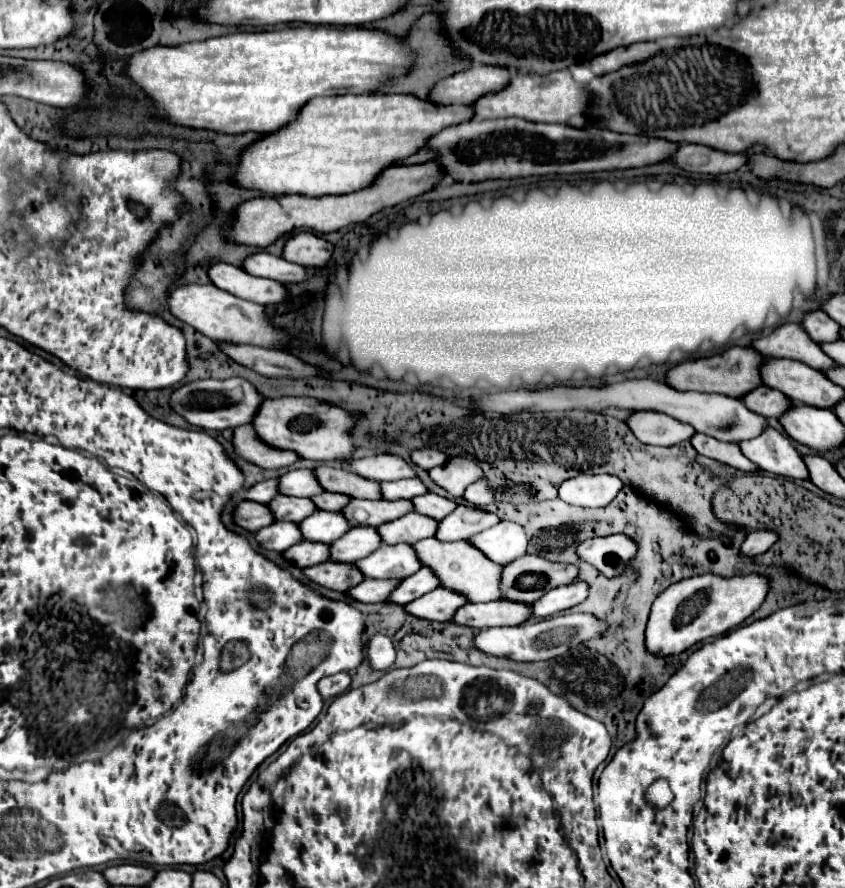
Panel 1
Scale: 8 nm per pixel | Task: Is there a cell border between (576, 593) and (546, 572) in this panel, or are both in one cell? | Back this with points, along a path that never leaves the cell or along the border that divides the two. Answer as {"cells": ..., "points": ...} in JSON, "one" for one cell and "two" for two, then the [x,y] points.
{"cells":"two","points":[[529,604],[543,597],[544,593],[547,593],[550,589],[571,585],[575,581]]}

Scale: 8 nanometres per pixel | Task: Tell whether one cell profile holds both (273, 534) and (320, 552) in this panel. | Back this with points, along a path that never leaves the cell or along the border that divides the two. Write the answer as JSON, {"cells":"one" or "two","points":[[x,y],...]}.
{"cells":"two","points":[[283,552],[286,551],[288,547],[291,547],[296,543],[301,543],[303,540]]}

